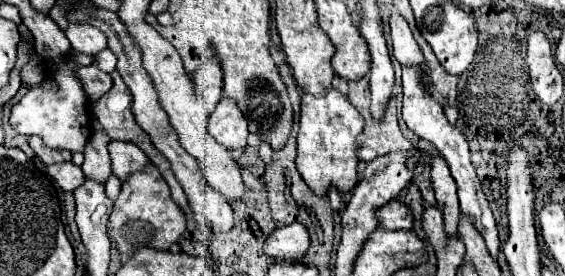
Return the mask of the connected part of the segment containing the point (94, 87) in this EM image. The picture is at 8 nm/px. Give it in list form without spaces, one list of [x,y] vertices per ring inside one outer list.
[[[95,62],[91,66],[75,68],[75,74],[77,78],[81,78],[81,86],[85,88],[85,96],[89,98],[89,102],[95,102],[111,88],[111,76],[101,72]]]

